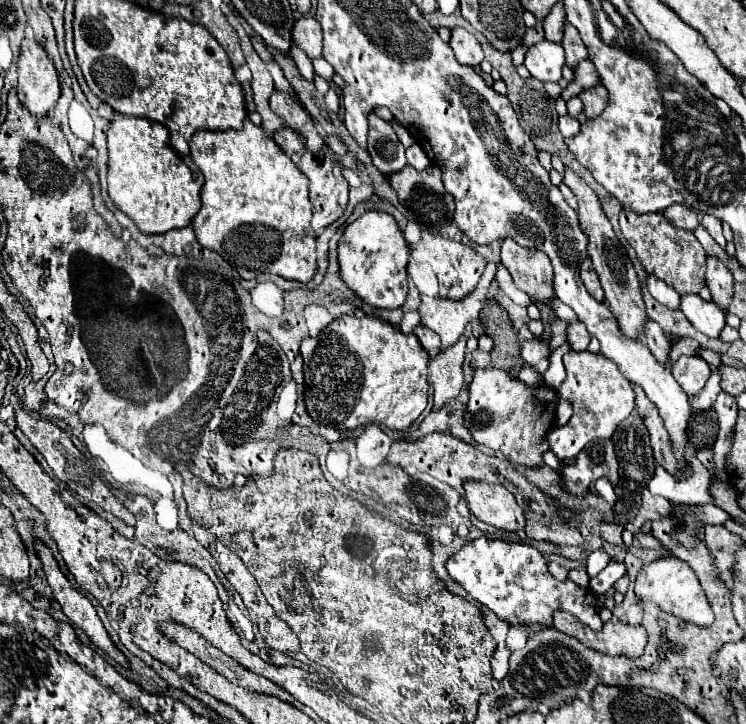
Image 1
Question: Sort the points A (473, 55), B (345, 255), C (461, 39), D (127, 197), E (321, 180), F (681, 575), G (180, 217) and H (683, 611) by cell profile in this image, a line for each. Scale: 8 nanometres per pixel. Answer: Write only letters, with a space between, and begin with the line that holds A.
A C
B
D G
E
F H

